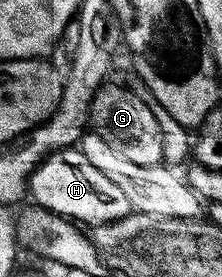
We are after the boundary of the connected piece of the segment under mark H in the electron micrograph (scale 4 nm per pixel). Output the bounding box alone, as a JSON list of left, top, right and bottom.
[29,148,129,227]

